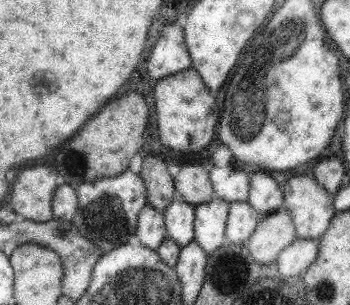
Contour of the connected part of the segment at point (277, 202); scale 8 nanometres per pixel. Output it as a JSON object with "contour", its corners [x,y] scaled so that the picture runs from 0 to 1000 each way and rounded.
{"contour":[[[723,557],[714,590],[714,646],[706,649],[711,675],[740,708],[763,705],[791,689],[809,662],[809,636],[791,610],[791,597],[769,577],[763,557]]]}

